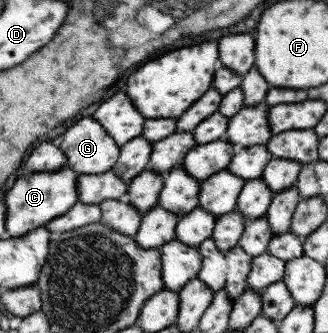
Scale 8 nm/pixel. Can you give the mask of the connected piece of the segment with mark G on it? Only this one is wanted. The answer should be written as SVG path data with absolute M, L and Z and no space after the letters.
M82 117L67 128L58 148L67 159L67 168L76 176L111 171L119 156L119 146L92 117Z

